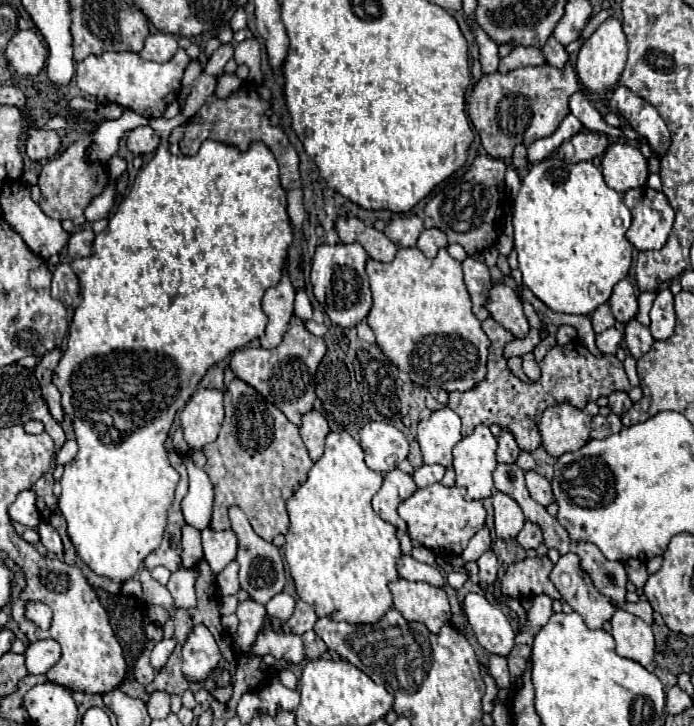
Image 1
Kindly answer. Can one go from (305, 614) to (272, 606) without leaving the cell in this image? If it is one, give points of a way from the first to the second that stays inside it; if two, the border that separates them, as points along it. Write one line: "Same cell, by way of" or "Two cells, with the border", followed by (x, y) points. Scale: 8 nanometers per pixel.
Two cells, with the border (287, 621), (293, 616), (293, 613), (295, 612), (296, 600)

